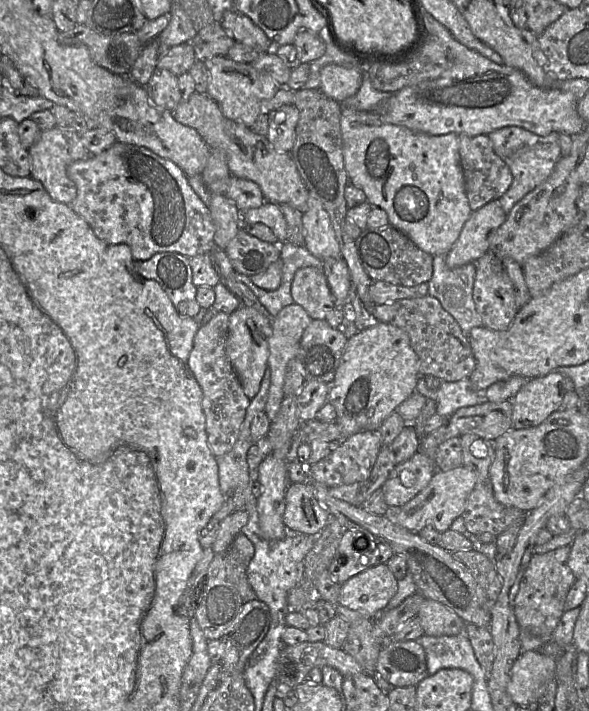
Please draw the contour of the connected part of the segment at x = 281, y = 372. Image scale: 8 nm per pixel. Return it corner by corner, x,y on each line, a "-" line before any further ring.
296,303
284,307
273,319
268,358
271,385
265,406
265,412
271,421
277,415
285,397
288,363
298,355
302,335
311,322
312,318
306,310

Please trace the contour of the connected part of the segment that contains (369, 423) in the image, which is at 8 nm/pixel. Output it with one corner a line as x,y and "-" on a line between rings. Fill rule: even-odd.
384,322
358,331
346,344
334,381
331,383
328,402
337,413
336,423
345,439
357,432
378,430
383,421
416,392
420,374
420,360
411,347
410,338
403,329

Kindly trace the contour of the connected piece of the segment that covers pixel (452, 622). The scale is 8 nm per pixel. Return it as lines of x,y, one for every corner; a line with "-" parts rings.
424,599
417,617
420,620
424,634
429,636
455,636
466,625
466,622
455,611
430,599

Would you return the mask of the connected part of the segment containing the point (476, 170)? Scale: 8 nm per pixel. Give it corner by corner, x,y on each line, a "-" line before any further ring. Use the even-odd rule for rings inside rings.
488,135
459,136
459,150
465,176
466,193
471,209
476,211
505,194
511,186
513,176
509,166
495,152

